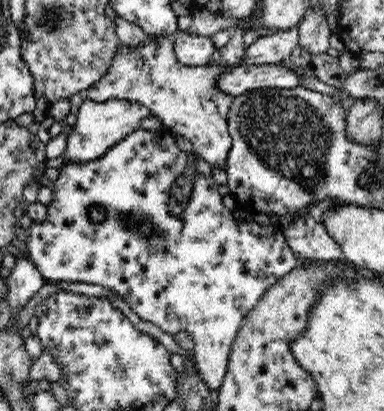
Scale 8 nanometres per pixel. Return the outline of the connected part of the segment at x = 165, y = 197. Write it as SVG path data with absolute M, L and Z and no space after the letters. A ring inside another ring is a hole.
M164 127L154 131L142 128L136 129L130 132L129 136L120 140L118 144L109 148L104 156L96 160L76 164L76 166L78 166L76 170L74 170L74 166L70 163L66 163L66 166L62 165L58 168L59 175L56 180L50 184L53 189L53 199L50 204L46 205L48 216L46 216L46 220L42 222L34 221L31 224L29 234L22 248L36 265L36 268L40 271L40 274L42 274L46 282L86 282L86 284L104 286L104 288L114 290L114 292L124 296L125 300L127 300L126 303L128 303L131 309L136 312L142 320L152 322L152 324L162 328L164 332L174 335L180 332L180 330L185 330L194 340L194 351L196 353L195 364L200 374L202 374L203 382L208 388L217 390L218 387L222 386L224 376L226 376L228 372L228 362L232 344L236 339L240 326L242 326L243 320L246 318L246 314L258 304L258 300L264 296L266 290L274 286L274 282L278 282L282 276L289 274L289 272L294 270L296 266L299 266L302 261L292 252L290 245L286 242L286 237L282 234L282 230L276 230L276 228L272 228L272 226L260 225L254 220L250 222L237 220L231 213L231 210L222 203L222 196L218 193L219 184L216 183L213 177L205 176L199 171L196 171L194 176L192 191L186 209L179 215L170 215L170 213L168 213L168 200L170 200L172 182L188 168L188 153L180 150L175 138L170 136L170 131L172 130ZM96 205L100 205L100 207L106 209L104 222L90 222L88 218L88 209Z

